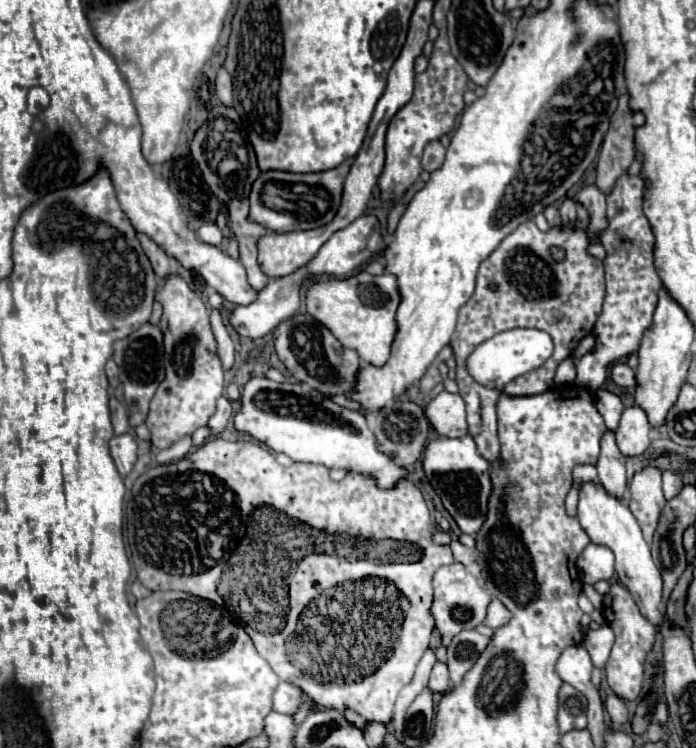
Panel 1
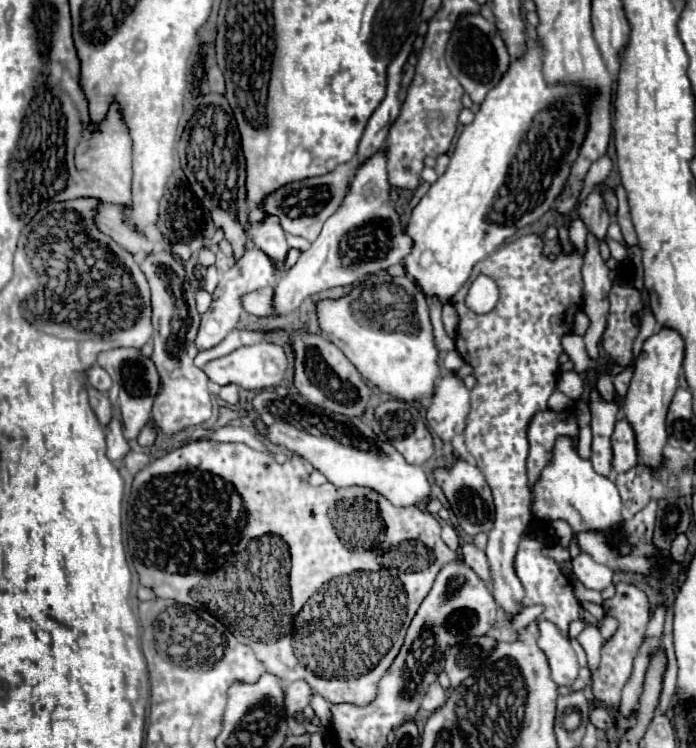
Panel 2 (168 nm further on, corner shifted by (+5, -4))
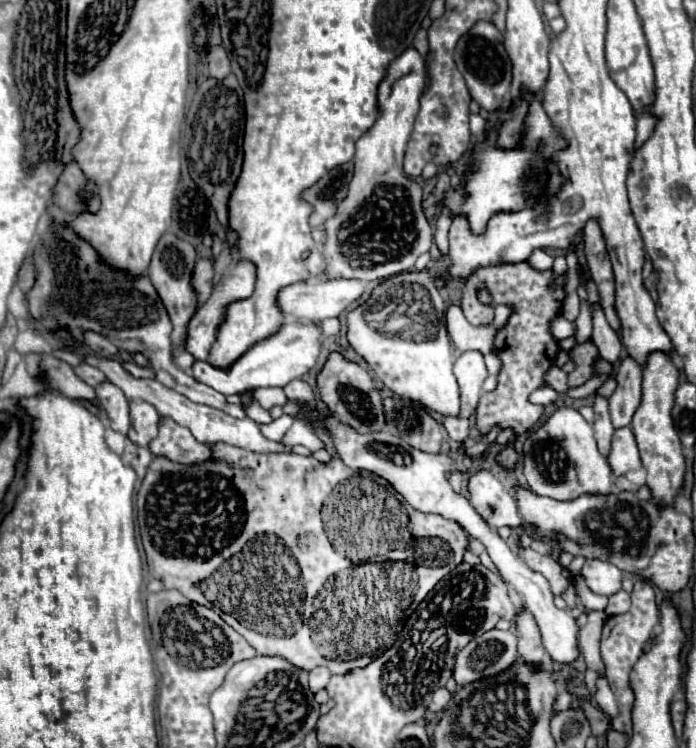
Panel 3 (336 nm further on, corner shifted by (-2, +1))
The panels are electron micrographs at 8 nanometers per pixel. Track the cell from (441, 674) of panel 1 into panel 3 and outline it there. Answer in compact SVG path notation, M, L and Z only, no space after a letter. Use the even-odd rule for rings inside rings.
M441 687L441 689L437 689L437 691L433 693L433 701L431 701L431 705L429 705L429 711L441 713L441 711L447 707L449 701L451 701L451 693L449 693L445 687Z

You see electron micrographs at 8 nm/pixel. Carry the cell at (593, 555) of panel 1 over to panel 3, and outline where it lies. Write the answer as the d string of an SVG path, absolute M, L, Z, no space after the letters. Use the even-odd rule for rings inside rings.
M585 561L581 577L585 579L587 587L597 593L597 595L613 595L617 591L621 591L621 579L623 579L623 571L617 569L615 565L607 563L607 561Z

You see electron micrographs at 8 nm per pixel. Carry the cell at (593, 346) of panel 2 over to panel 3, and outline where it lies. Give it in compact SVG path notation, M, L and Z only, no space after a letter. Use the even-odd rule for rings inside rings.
M597 395L593 409L595 409L593 429L595 429L595 439L597 439L597 445L599 445L599 453L607 457L607 453L611 449L611 437L613 437L613 431L615 431L615 427L611 425L611 419L609 419L607 399Z

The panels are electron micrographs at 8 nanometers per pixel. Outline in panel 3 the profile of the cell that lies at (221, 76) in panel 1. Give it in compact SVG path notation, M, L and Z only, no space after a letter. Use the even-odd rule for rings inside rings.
M215 45L209 49L207 63L209 63L209 75L215 79L225 79L231 73L229 57L227 57L223 45Z

